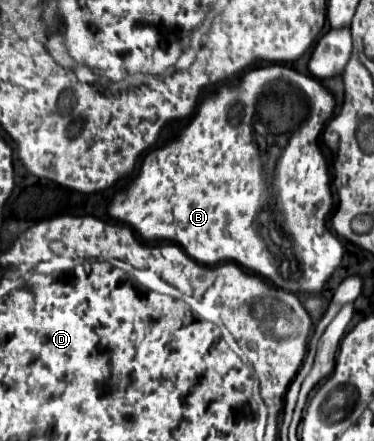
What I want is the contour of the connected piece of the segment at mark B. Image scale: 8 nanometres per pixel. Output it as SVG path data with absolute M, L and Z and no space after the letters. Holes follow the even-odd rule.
M284 64L252 68L236 84L222 86L218 92L208 94L186 126L164 146L144 156L138 174L114 194L108 214L136 230L144 242L166 240L178 244L200 264L214 266L220 262L236 262L286 292L320 294L344 258L342 242L328 228L334 198L328 160L320 146L320 132L332 118L334 108L336 96L314 76L306 76ZM280 214L286 214L288 236L284 234L284 218ZM272 238L292 240L292 258L282 258L282 268L278 268L276 256L270 252ZM308 242L314 242L312 258L308 256Z

